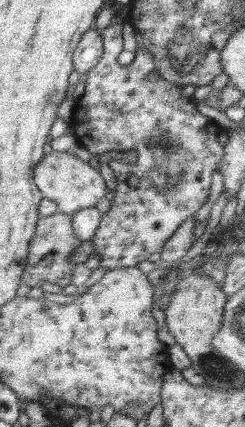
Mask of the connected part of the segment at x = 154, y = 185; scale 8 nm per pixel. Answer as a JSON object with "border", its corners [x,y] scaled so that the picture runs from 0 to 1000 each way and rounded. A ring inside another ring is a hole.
{"border":[[[469,44],[412,73],[424,126],[408,145],[355,171],[351,211],[318,230],[306,269],[282,295],[327,342],[351,347],[380,368],[449,354],[559,358],[551,382],[502,382],[478,372],[441,382],[473,410],[469,461],[445,494],[416,501],[412,527],[376,562],[380,595],[412,600],[404,621],[437,632],[551,625],[576,611],[600,611],[616,593],[661,588],[771,506],[796,504],[845,475],[861,457],[869,405],[894,398],[927,344],[927,321],[902,321],[861,297],[861,279],[804,260],[800,237],[784,227],[755,227],[731,197],[653,178],[633,133],[600,108],[555,115],[527,152],[478,145],[486,124],[502,119],[502,56],[502,47]],[[527,415],[567,422],[559,436],[535,436]]]}

